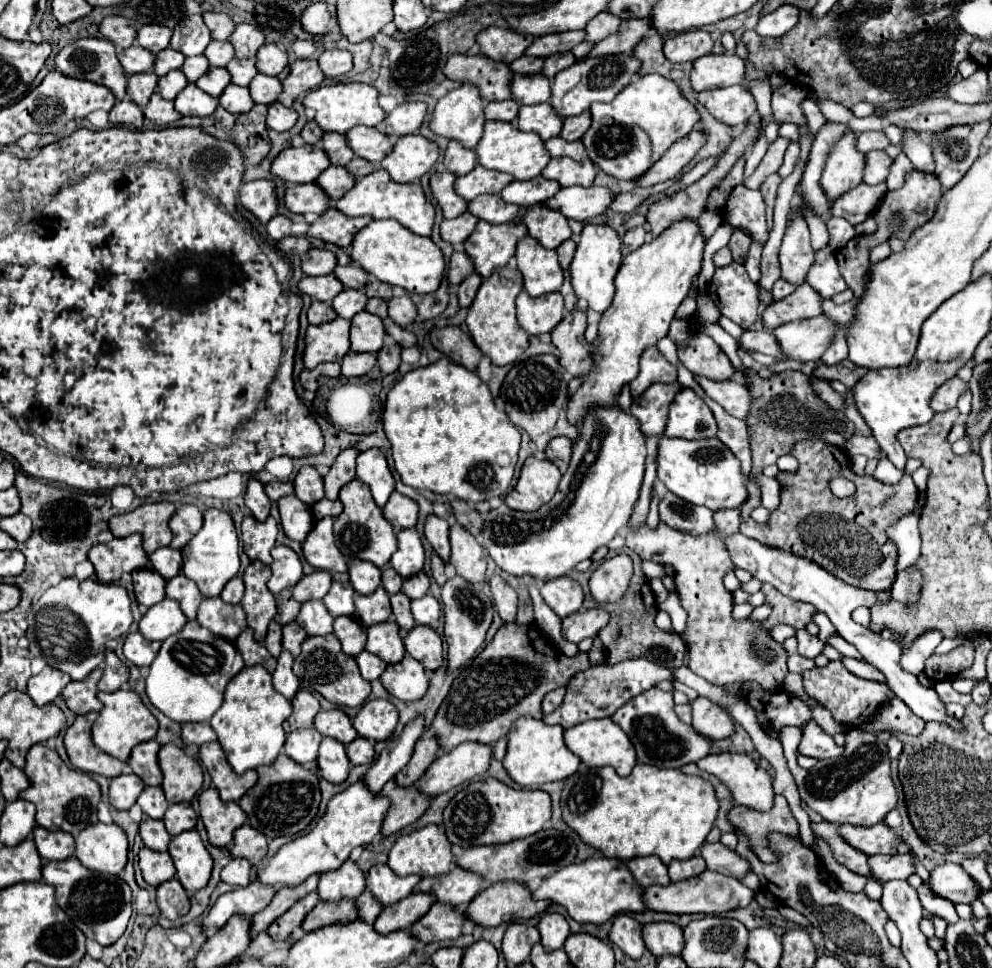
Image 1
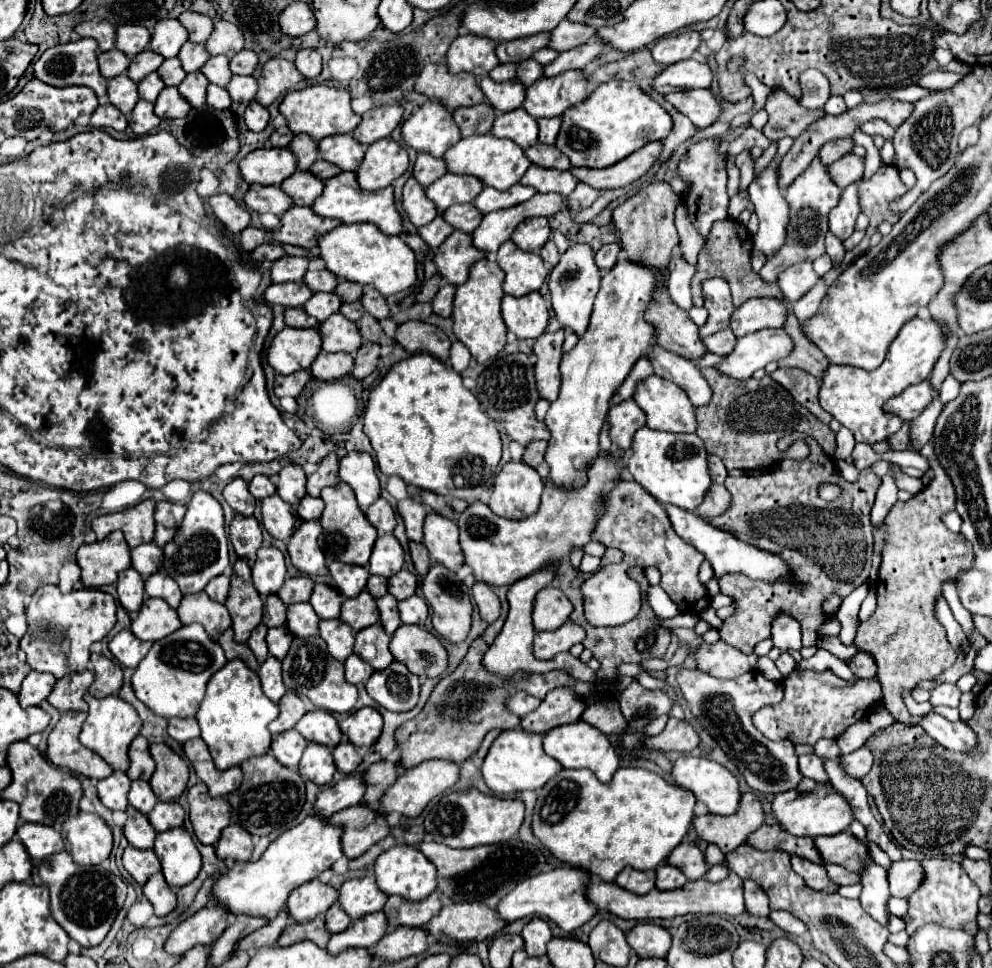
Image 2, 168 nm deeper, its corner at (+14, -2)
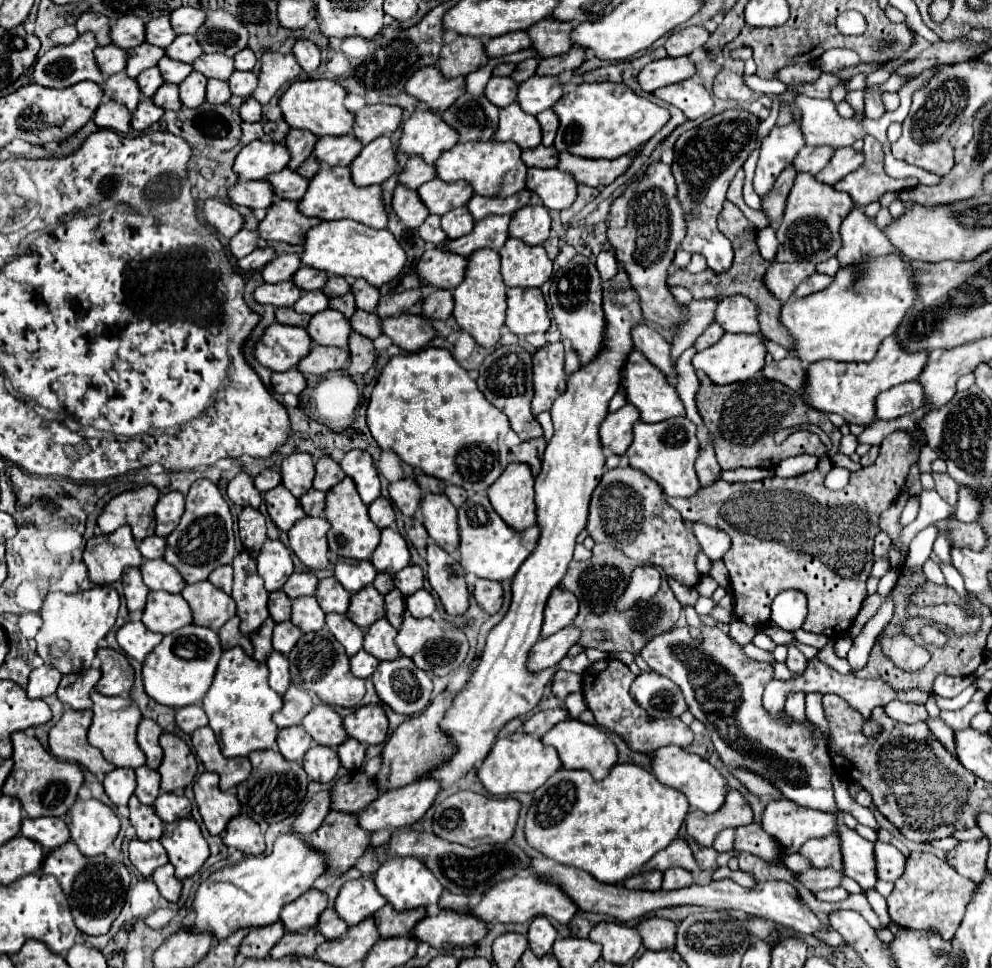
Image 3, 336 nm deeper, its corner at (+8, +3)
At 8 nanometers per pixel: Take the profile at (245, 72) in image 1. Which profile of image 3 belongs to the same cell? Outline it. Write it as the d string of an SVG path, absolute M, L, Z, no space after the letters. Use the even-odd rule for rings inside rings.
M202 54L198 60L192 62L192 68L206 78L218 78L218 80L228 80L230 74L234 72L232 58L222 56L222 54Z

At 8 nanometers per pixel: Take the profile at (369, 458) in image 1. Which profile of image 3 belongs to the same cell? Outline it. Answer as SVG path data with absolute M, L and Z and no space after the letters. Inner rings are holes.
M350 450L342 458L342 470L350 476L358 488L362 502L368 506L380 496L380 478L374 468L372 456L364 450Z

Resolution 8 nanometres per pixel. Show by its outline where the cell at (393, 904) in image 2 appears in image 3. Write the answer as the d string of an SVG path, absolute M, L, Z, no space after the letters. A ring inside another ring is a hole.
M386 904L374 914L374 922L380 932L380 938L398 938L408 936L412 932L412 926L422 920L424 914L424 908L416 908L414 912L394 912L390 904Z

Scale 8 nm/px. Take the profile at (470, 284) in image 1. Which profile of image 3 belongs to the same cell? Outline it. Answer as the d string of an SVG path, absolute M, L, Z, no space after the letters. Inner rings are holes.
M434 290L422 304L422 316L432 320L446 320L452 314L454 300L450 290Z

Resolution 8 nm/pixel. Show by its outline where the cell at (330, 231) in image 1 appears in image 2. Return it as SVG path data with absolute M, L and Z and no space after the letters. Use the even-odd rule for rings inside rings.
M290 207L288 213L280 217L280 223L274 227L272 235L278 243L300 245L304 249L318 249L318 239L328 231L344 225L338 219L320 217L312 207Z

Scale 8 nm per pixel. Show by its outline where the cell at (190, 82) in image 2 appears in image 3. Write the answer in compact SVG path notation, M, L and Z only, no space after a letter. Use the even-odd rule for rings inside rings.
M190 72L184 82L180 82L180 102L186 108L198 108L206 98L206 76L198 76L198 72Z

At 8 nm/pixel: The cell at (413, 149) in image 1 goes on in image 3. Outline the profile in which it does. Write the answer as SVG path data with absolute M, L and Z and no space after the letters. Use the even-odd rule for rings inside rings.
M380 136L362 148L358 158L350 164L352 182L356 186L382 184L396 172L396 158L388 136Z

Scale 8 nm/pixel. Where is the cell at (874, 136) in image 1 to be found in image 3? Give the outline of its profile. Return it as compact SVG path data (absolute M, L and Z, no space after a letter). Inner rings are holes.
M806 146L806 148L802 148L802 152L798 152L792 166L796 168L796 172L816 174L818 170L822 170L830 162L830 154L834 154L834 148Z

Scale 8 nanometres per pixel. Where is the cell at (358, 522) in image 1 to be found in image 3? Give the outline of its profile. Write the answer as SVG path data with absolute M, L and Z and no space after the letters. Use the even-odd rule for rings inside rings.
M344 478L340 484L330 488L326 492L326 508L324 508L326 520L332 524L328 532L328 546L332 552L340 557L353 560L370 560L374 548L380 542L380 530L372 524L368 516L366 504L360 500L356 486L350 478Z

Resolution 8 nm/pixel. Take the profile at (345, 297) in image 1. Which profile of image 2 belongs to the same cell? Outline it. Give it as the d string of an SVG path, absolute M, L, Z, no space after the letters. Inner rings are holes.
M314 293L312 299L304 305L304 311L318 319L318 323L324 323L330 315L338 313L342 305L342 299L336 293Z

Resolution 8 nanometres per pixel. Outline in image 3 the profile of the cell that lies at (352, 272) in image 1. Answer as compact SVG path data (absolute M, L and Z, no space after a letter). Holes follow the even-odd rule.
M300 266L298 272L292 276L292 282L302 290L318 290L326 284L326 278L328 276L324 272L316 272L314 268Z

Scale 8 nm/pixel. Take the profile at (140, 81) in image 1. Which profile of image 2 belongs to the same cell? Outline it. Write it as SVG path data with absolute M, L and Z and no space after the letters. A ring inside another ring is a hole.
M126 73L112 77L108 81L108 97L110 97L110 103L114 107L118 107L128 117L130 111L134 109L136 101L140 99L138 97L138 83L132 81Z

